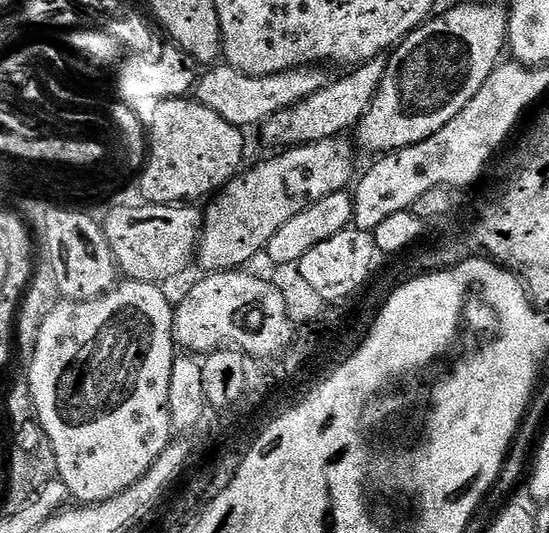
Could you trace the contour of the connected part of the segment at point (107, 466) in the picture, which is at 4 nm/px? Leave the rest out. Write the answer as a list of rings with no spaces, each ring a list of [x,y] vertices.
[[[131,278],[123,282],[117,283],[111,292],[104,293],[104,297],[110,300],[108,304],[112,304],[114,298],[114,316],[94,342],[104,344],[106,350],[114,344],[114,364],[106,362],[112,360],[112,356],[94,356],[94,360],[104,362],[90,362],[90,356],[88,362],[84,362],[76,356],[84,342],[76,342],[68,336],[64,338],[64,324],[56,324],[56,318],[60,320],[57,302],[38,330],[34,362],[26,375],[36,419],[54,446],[59,483],[64,483],[69,494],[76,499],[73,501],[81,505],[101,504],[134,486],[134,482],[141,480],[173,443],[174,427],[169,404],[173,364],[178,359],[174,304],[168,301],[167,294],[163,292],[165,289],[159,284]]]

